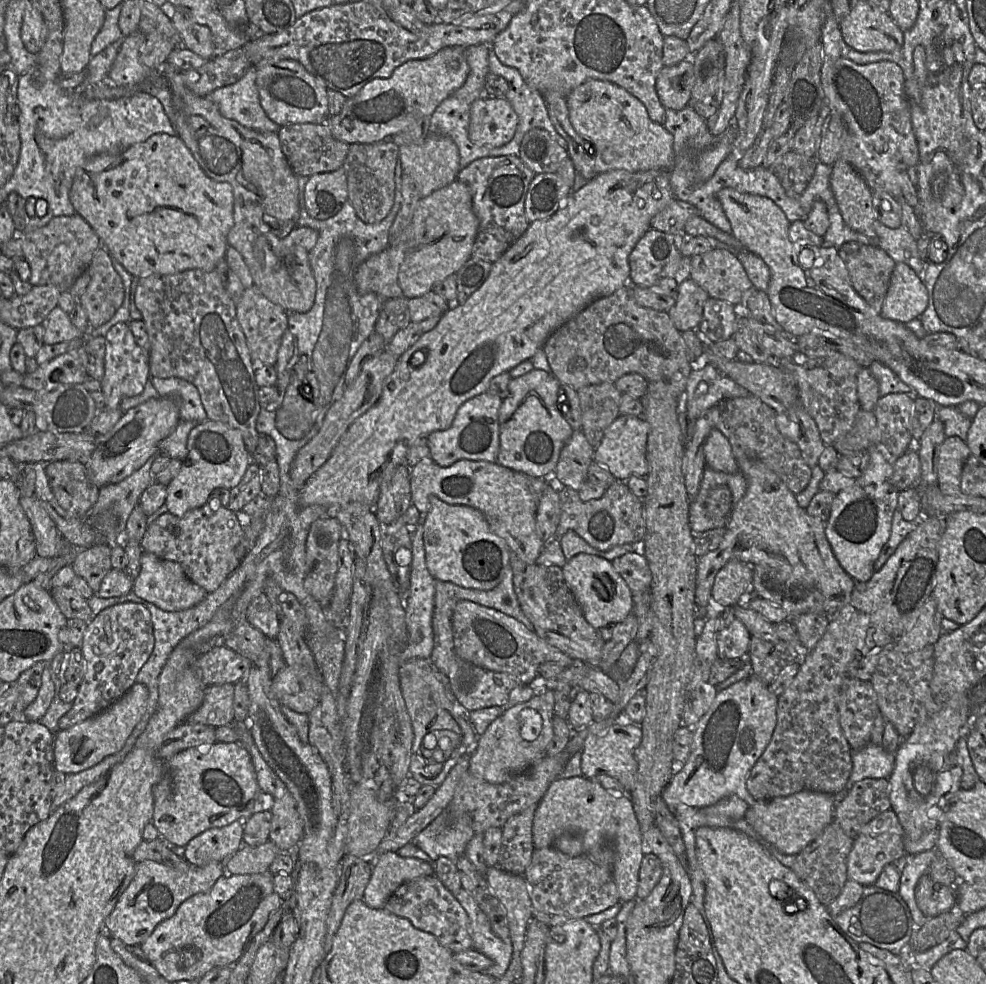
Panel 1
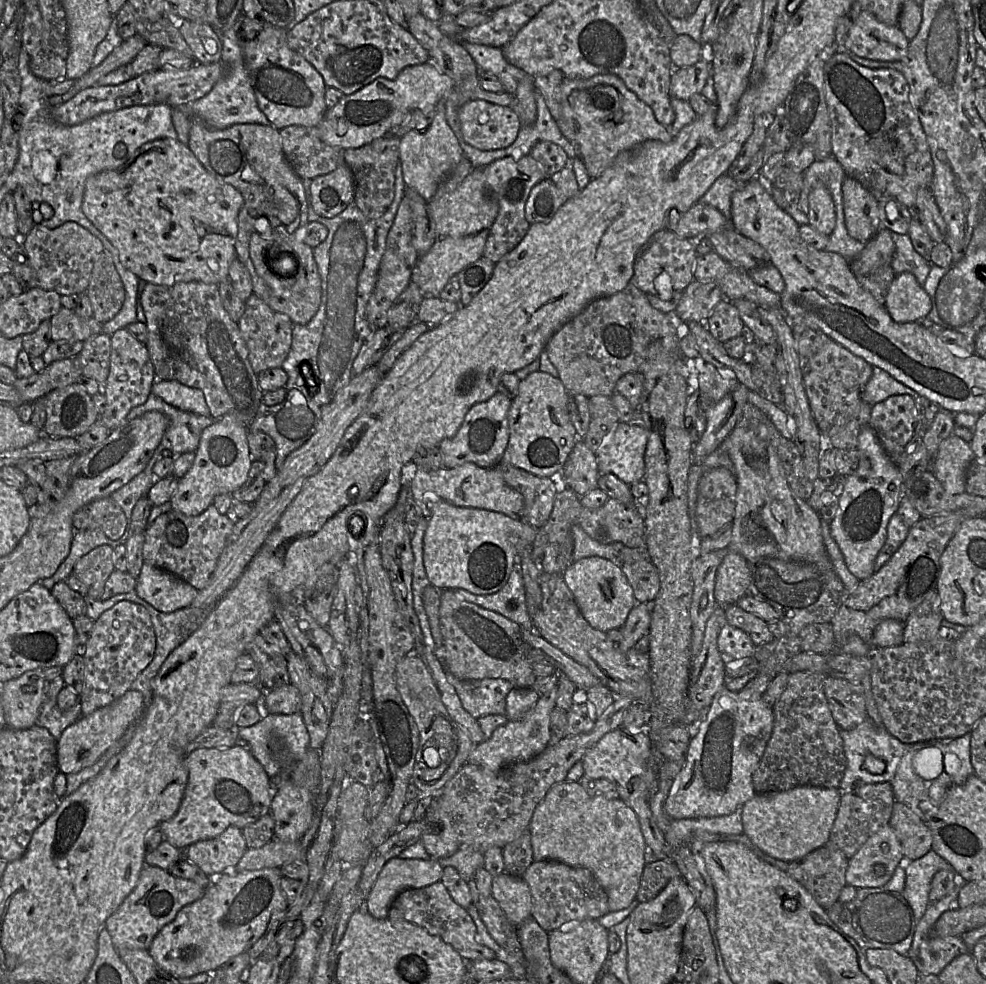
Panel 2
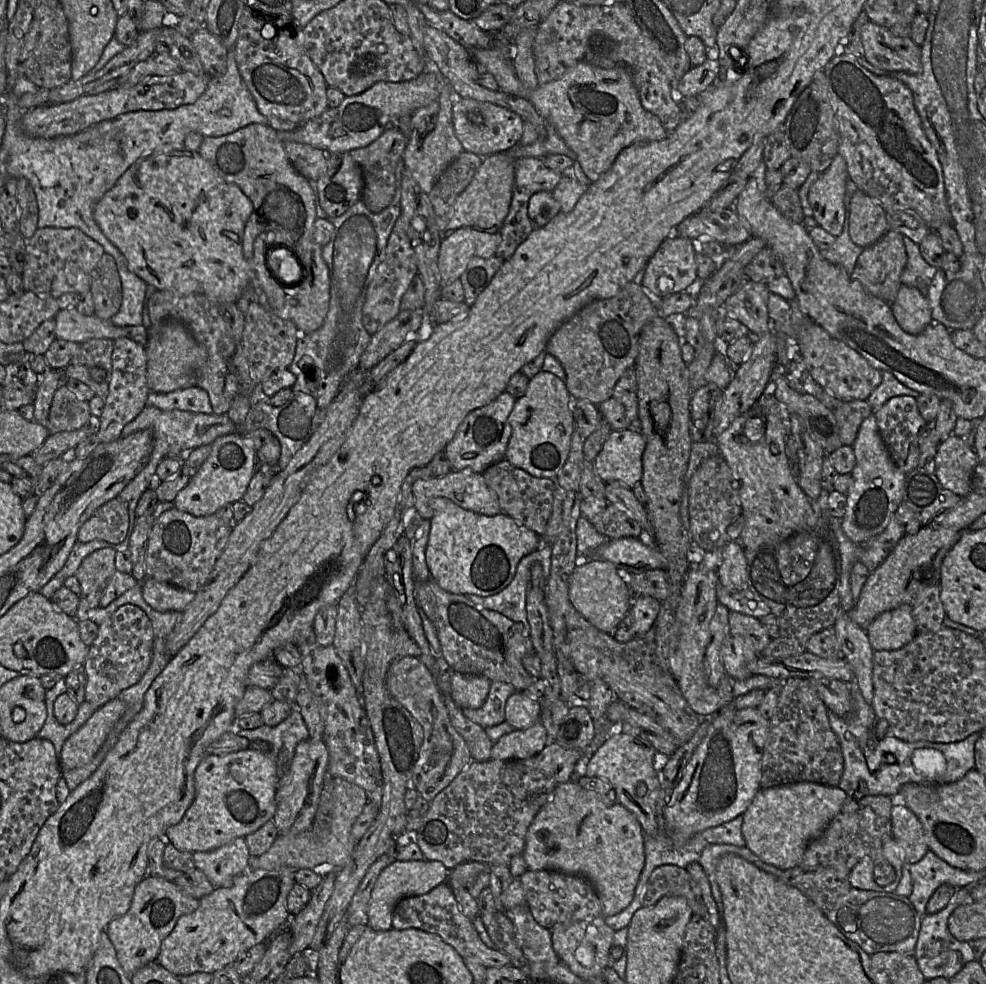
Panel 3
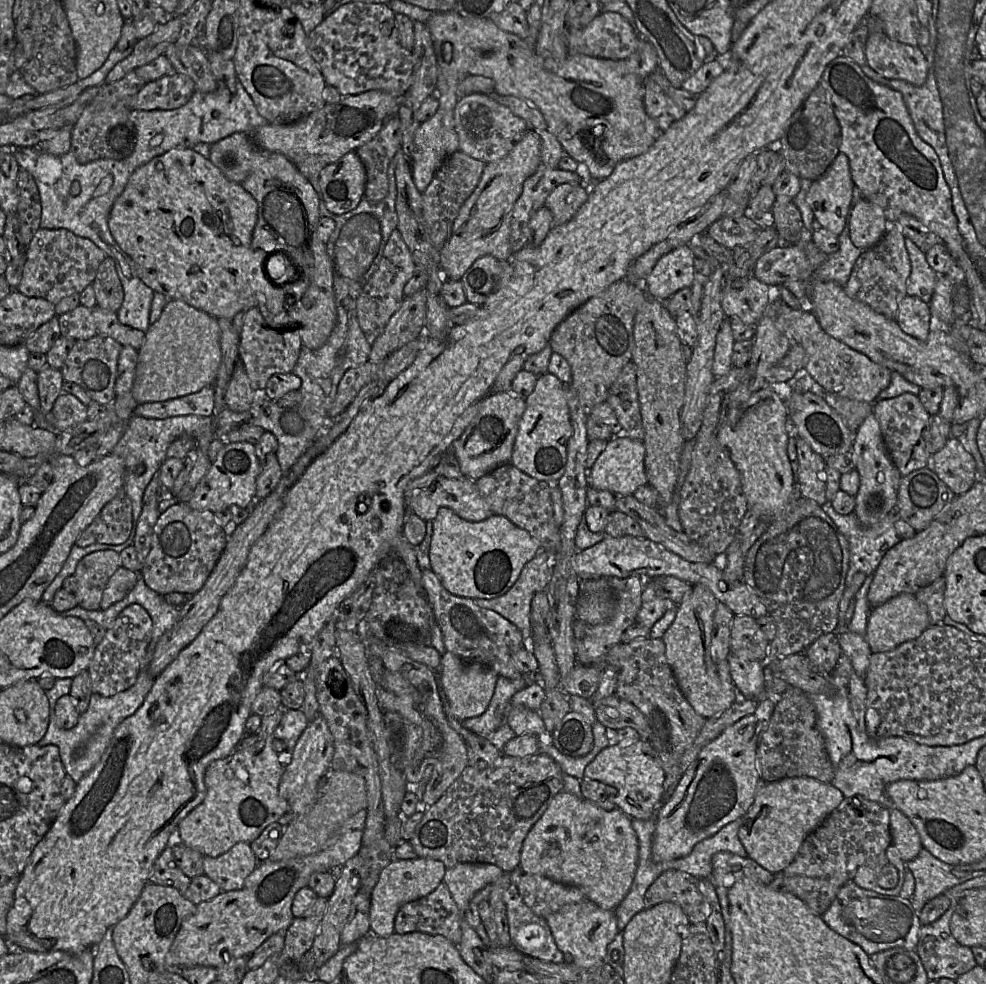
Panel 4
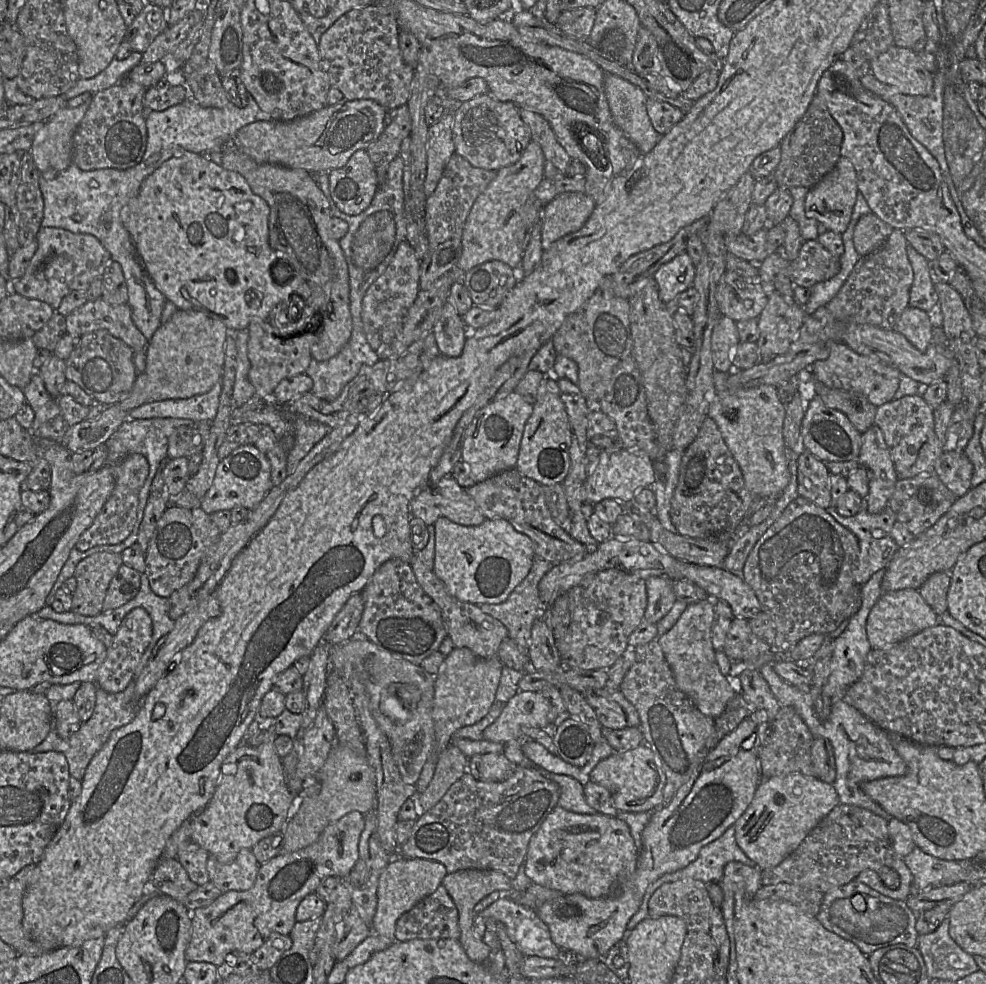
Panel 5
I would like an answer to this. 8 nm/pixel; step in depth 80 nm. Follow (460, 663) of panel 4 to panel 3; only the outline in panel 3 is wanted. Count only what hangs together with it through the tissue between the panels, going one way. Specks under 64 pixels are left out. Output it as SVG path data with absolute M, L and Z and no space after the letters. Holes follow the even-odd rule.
M452 672L450 696L460 708L480 708L488 696L491 682L483 676Z

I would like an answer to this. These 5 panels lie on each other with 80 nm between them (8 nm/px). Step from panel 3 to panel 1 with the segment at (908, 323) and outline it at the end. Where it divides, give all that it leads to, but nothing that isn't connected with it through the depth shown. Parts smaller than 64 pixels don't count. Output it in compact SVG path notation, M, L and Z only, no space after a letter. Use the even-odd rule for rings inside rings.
M896 263L881 315L889 320L908 323L920 318L928 306L924 282L906 263Z

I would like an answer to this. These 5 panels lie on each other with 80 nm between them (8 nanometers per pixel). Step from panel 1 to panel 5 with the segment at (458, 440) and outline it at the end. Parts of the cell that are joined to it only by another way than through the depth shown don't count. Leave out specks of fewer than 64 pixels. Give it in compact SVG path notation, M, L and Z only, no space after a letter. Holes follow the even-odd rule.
M513 390L477 412L465 430L461 458L475 482L481 482L498 472L516 467L524 427L532 411L533 404Z

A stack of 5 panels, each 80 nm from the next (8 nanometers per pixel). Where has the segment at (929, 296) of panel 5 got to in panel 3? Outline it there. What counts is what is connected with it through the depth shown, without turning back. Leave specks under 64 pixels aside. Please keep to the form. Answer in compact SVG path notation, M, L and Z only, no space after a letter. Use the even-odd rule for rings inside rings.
M903 236L907 252L907 264L901 275L904 285L913 286L928 297L929 286L935 276L937 268L930 265L921 255L919 245L907 236Z

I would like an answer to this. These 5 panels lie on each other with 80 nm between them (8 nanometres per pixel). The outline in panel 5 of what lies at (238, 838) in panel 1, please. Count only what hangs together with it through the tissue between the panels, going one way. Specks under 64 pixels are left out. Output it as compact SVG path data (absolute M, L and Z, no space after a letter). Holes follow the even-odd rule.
M242 848L230 863L223 863L209 854L206 868L209 880L224 893L250 889L256 881L259 865L252 850Z

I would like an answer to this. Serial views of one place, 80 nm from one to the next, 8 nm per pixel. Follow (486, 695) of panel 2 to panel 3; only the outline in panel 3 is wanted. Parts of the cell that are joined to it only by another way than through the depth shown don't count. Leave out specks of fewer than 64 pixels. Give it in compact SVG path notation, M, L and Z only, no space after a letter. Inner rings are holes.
M492 681L488 696L484 704L480 708L477 709L461 708L461 709L466 718L480 725L482 728L486 729L488 727L501 724L502 722L505 721L506 701L509 698L509 696L515 691L516 689L511 684L508 684L503 681Z

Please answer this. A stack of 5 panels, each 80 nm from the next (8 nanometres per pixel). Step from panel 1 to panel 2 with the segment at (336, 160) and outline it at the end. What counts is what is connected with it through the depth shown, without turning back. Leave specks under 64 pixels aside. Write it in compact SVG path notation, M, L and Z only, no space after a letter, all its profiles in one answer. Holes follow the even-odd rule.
M293 125L279 132L285 158L301 179L326 175L345 163L345 149L323 142L317 126Z

